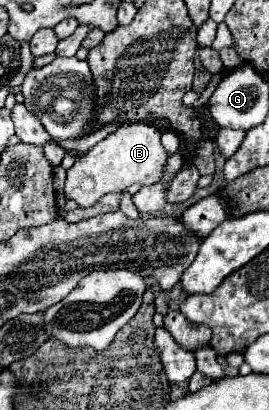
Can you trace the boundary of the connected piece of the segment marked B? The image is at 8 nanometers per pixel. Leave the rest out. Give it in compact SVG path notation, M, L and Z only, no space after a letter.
M137 122L123 124L117 132L95 144L87 154L81 154L77 162L67 170L65 198L75 200L79 206L93 206L103 194L123 192L131 184L153 184L159 180L167 162L167 154L161 146L161 132L153 124Z

